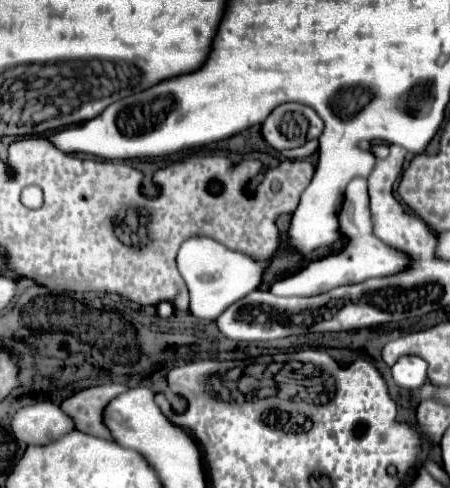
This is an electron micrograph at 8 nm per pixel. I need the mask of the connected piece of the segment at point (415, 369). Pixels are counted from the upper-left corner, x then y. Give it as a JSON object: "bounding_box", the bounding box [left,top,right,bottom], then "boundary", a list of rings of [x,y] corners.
{"bounding_box":[392,356,428,390],"boundary":[[[402,356],[392,366],[392,376],[400,388],[416,390],[426,384],[426,380],[428,380],[426,370],[428,370],[428,364],[420,356]]]}

